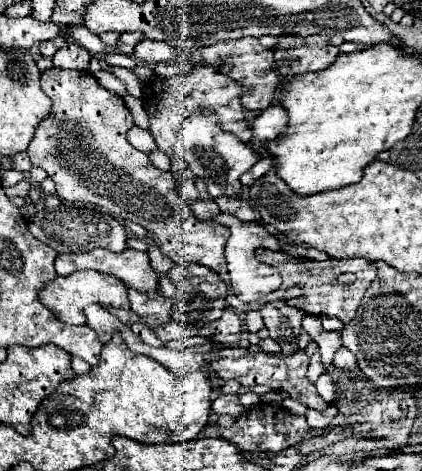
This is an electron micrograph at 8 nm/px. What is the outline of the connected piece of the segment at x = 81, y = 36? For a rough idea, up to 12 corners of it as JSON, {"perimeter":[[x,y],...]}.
{"perimeter":[[72,24],[72,38],[90,54],[102,56],[108,46],[82,24]]}

